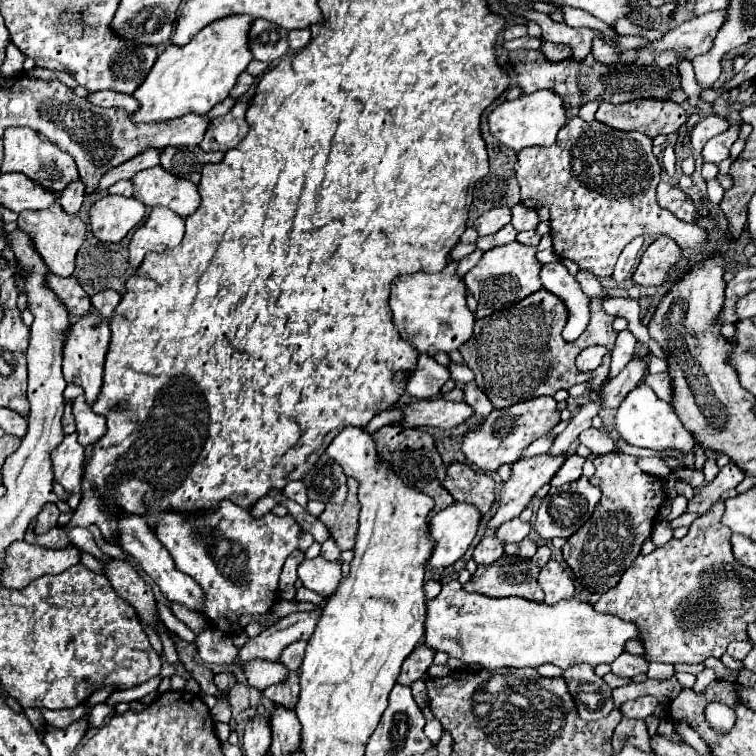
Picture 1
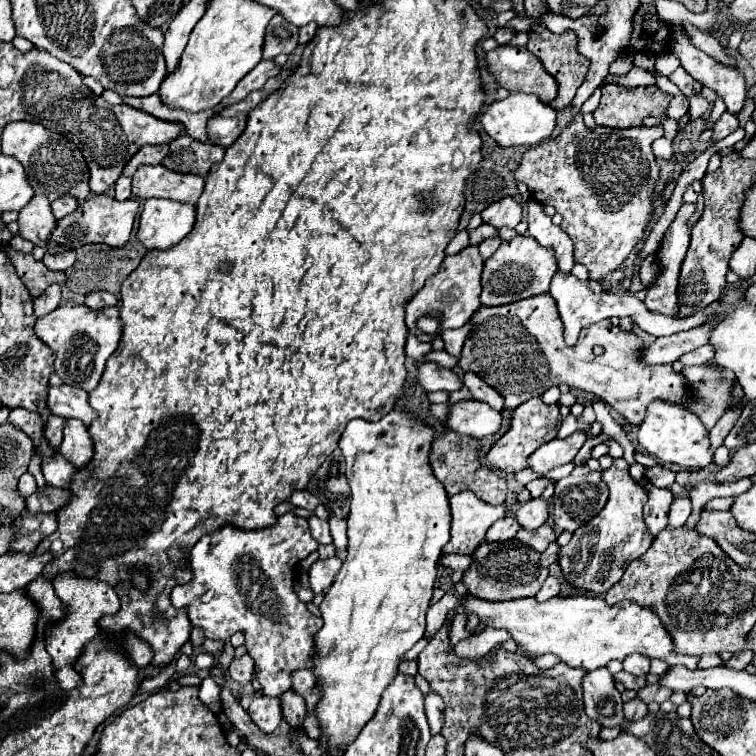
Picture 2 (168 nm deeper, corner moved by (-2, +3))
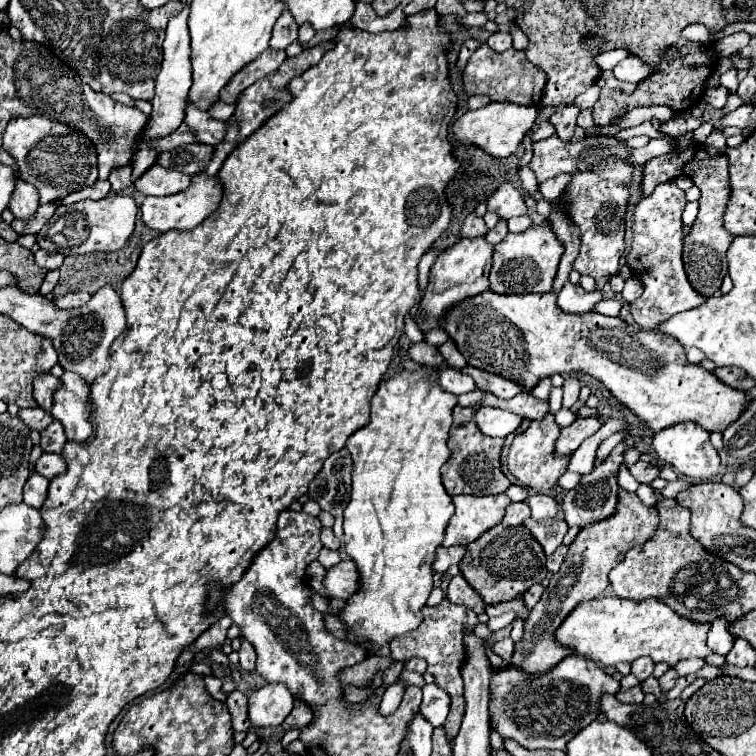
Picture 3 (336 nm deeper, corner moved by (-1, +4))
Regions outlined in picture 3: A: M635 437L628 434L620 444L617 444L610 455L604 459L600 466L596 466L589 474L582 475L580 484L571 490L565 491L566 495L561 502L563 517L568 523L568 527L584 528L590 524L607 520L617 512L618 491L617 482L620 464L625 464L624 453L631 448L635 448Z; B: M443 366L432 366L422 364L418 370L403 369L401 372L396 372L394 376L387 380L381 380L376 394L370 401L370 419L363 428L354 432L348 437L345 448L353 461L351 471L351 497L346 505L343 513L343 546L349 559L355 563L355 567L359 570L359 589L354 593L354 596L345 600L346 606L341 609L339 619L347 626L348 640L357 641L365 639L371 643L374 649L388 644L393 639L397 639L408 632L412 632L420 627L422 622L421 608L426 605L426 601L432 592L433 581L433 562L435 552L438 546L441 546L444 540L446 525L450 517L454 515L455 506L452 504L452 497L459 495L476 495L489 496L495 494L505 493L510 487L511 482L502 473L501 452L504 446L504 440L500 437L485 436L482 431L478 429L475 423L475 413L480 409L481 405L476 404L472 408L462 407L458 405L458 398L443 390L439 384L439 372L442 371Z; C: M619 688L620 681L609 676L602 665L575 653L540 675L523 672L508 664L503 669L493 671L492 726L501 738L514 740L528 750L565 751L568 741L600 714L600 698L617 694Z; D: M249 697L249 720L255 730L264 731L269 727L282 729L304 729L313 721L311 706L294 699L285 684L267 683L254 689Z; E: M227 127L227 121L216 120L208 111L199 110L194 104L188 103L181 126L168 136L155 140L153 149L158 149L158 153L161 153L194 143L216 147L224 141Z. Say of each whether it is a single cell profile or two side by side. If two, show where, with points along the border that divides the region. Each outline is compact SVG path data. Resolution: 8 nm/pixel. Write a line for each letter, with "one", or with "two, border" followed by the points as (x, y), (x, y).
A: one
B: two, border (457, 405), (452, 410), (446, 440), (450, 454), (440, 468), (441, 482), (451, 497)
C: one
D: two, border (295, 699), (292, 708), (281, 722), (280, 728)
E: two, border (183, 123), (191, 132), (198, 142)

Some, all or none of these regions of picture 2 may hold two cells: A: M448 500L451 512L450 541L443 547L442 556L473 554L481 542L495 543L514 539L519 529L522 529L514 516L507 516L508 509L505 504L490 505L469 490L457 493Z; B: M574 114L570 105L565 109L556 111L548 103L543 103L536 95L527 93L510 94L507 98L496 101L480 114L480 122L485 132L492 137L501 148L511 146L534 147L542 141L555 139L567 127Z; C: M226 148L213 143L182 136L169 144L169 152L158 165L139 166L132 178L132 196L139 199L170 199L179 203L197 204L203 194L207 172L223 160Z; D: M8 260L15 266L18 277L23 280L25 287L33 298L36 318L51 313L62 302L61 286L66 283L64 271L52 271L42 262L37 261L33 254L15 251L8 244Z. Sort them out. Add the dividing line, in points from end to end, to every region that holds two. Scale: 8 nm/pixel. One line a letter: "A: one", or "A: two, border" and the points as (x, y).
A: two, border (506, 515), (499, 518), (486, 531), (483, 537), (484, 541)
B: two, border (557, 112), (556, 123), (549, 138)
C: two, border (161, 164), (177, 172), (197, 174), (205, 178)
D: two, border (60, 286), (57, 283), (53, 283), (44, 292), (33, 298)

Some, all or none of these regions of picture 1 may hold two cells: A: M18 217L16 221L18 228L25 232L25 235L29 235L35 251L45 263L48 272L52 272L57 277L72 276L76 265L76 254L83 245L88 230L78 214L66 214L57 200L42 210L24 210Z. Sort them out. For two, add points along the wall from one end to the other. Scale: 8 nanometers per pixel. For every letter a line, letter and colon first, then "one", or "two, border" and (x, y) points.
A: one

